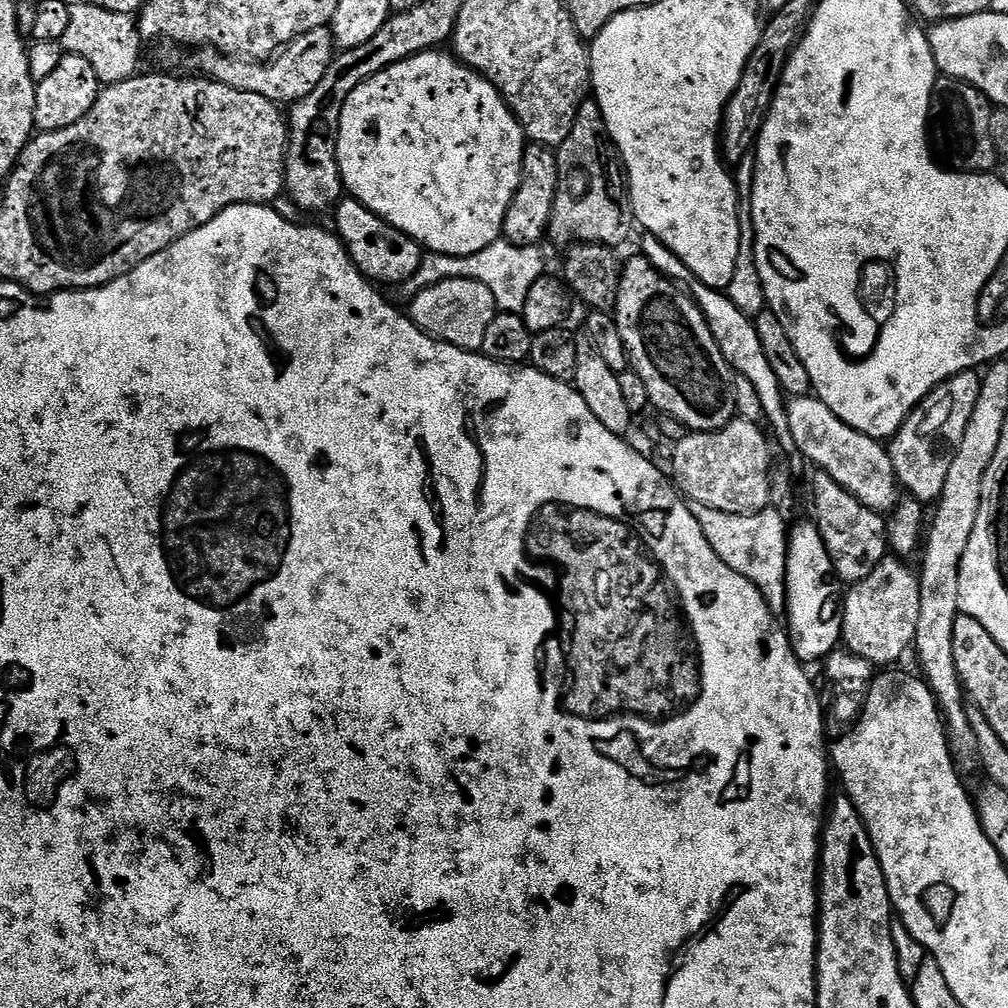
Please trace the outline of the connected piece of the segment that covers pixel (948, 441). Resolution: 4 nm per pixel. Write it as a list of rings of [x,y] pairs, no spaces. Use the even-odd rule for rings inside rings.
[[[969,370],[942,382],[909,414],[906,422],[902,422],[887,445],[899,487],[926,506],[935,505],[942,486],[946,486],[946,473],[954,462],[954,454],[958,454],[962,446],[962,434],[966,434],[970,414],[974,414],[978,402],[981,379],[979,371]]]

